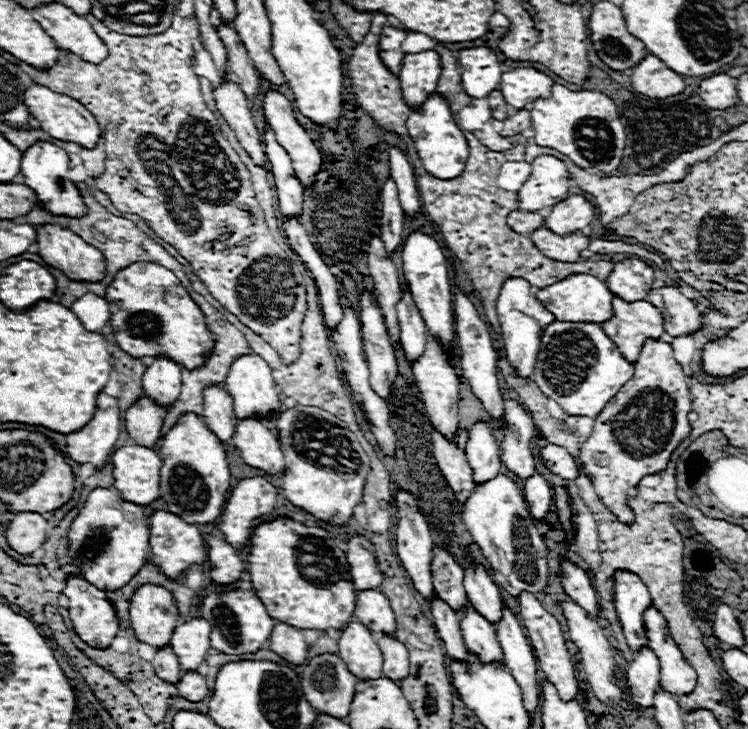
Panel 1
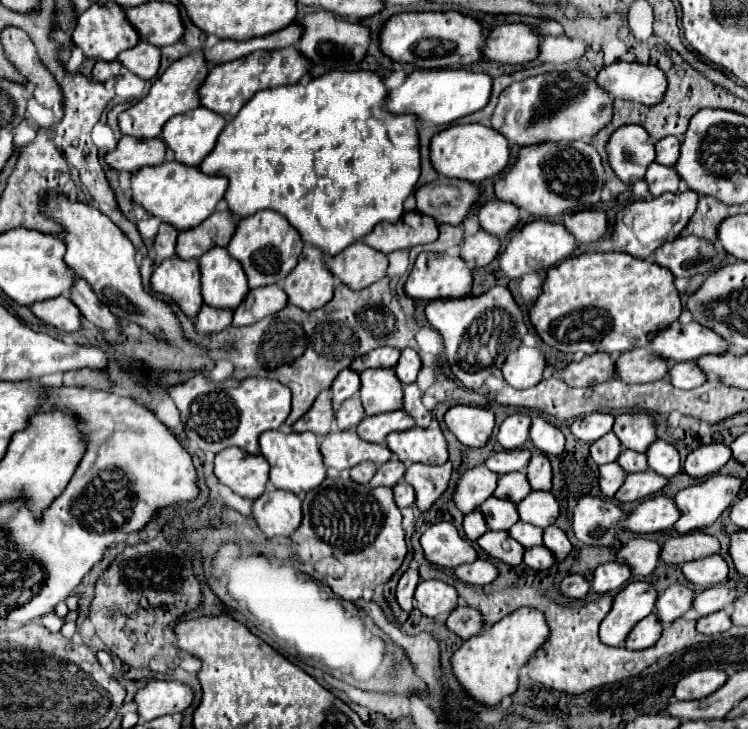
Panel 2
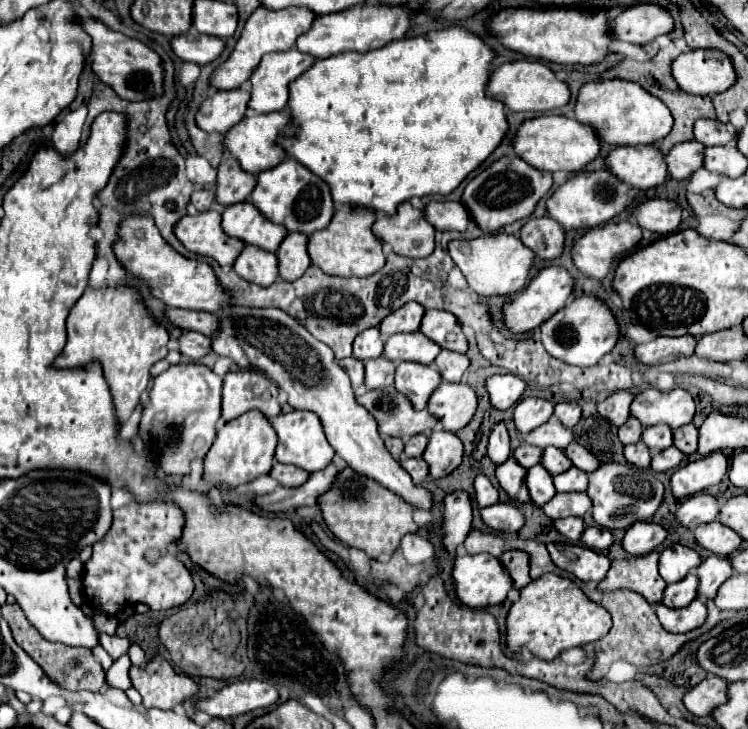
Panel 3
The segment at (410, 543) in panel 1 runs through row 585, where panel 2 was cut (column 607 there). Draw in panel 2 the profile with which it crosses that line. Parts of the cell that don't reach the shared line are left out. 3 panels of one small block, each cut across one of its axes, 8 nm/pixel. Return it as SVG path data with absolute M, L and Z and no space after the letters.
M588 414L584 418L578 418L570 424L572 434L578 440L584 442L596 442L598 438L602 438L606 432L610 432L614 426L614 416L612 414Z

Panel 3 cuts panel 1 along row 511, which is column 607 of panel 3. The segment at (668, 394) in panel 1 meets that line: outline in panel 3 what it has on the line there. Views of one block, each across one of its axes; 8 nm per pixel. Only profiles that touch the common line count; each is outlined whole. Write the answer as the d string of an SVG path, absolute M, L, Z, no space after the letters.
M544 574L538 580L532 580L528 586L520 588L520 598L508 612L508 650L514 652L526 644L534 656L542 660L554 660L568 648L596 642L610 630L610 626L610 612L586 598L574 580L556 574Z

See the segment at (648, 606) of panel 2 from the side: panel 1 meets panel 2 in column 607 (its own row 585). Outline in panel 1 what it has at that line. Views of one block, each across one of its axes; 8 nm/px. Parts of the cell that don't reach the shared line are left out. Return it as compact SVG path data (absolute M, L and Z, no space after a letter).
M628 572L616 574L614 606L618 608L618 618L622 620L622 630L632 652L638 652L648 646L648 636L644 630L644 612L650 608L652 598L648 588L638 580L638 576Z

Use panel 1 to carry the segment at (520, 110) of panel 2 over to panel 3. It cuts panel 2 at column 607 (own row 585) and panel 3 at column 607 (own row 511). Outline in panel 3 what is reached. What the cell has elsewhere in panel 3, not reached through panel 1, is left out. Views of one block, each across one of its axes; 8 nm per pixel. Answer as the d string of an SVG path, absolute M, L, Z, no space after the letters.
M604 80L604 82L588 82L588 84L584 84L580 88L574 114L576 114L576 120L592 126L600 134L602 142L614 144L614 146L654 144L656 140L662 140L664 136L668 136L672 126L674 126L674 118L672 118L668 106L664 102L660 102L658 98L654 98L652 94L648 94L640 84L628 82L628 80Z

